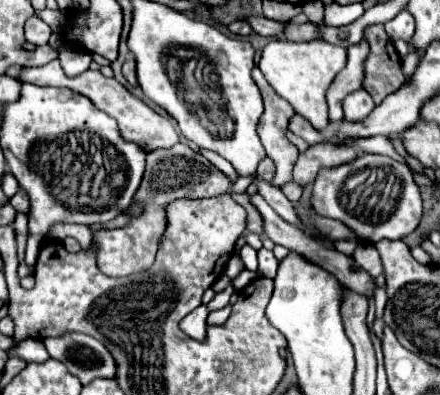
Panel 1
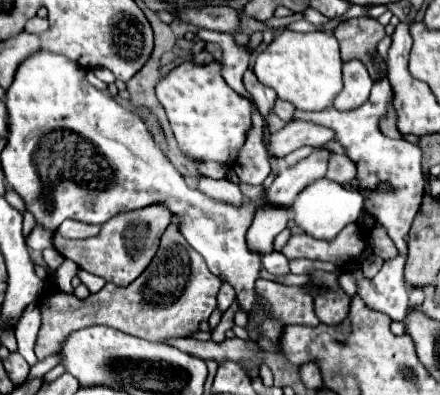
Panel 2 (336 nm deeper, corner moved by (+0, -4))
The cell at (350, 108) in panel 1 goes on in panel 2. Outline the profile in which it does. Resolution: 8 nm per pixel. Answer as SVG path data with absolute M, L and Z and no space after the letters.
M348 60L342 66L342 78L344 78L344 86L332 102L334 108L352 110L362 106L368 100L372 84L374 84L366 66L362 66L360 60Z

